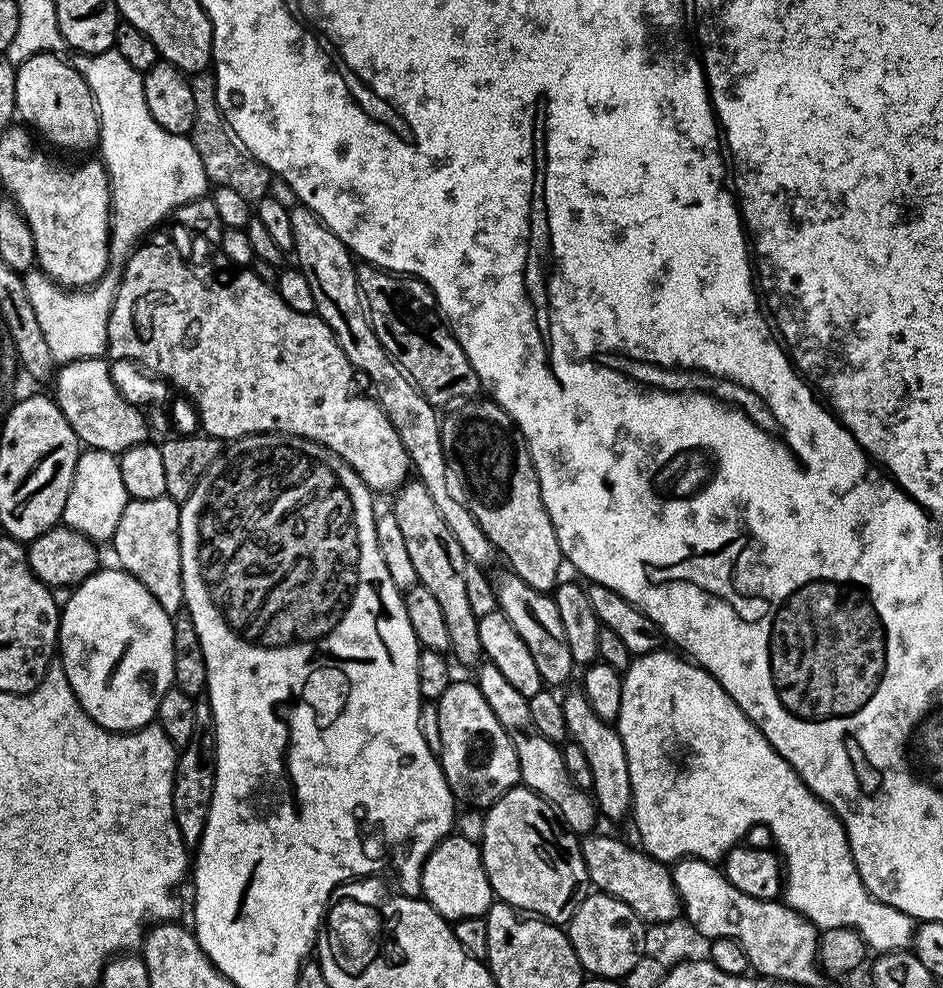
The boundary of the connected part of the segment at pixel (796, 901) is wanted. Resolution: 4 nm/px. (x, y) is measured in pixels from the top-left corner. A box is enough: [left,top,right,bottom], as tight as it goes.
[614,651,914,953]

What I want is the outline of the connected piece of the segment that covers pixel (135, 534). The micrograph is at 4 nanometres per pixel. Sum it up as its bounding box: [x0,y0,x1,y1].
[112,494,184,616]

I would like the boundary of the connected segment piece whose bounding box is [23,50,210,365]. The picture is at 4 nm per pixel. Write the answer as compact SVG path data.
M114 50L89 54L76 52L70 60L71 64L86 78L90 90L96 99L96 109L100 115L100 143L98 156L104 169L108 172L108 181L112 187L112 233L108 236L108 265L93 284L87 288L71 290L51 280L45 272L33 270L23 273L26 294L30 297L34 314L46 338L50 354L54 354L57 365L69 364L75 360L94 360L103 357L108 350L108 323L114 310L114 298L118 294L118 286L122 282L122 274L126 270L126 262L130 262L133 252L145 239L151 228L156 228L164 219L171 217L178 206L196 200L209 191L206 170L202 166L202 158L198 158L198 150L194 150L188 136L170 134L170 130L162 130L154 118L150 118L150 110L146 110L146 94L142 94L142 73L134 70L122 54Z

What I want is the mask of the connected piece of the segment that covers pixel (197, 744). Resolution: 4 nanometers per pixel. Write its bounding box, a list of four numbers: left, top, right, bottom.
[172,694,216,846]

